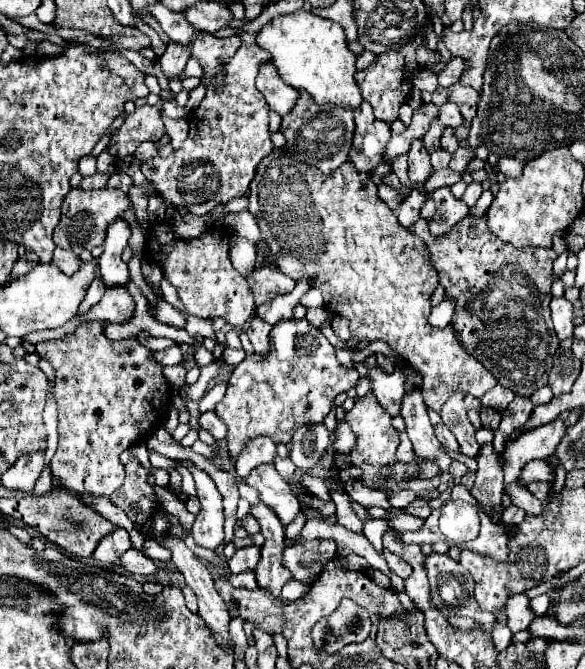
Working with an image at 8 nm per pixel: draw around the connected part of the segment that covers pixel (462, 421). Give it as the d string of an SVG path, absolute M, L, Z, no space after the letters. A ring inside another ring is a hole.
M452 394L452 396L446 400L440 416L442 416L442 422L448 424L448 428L450 428L452 434L456 436L456 440L458 440L458 444L460 444L460 452L466 454L466 456L470 456L470 458L476 458L480 446L478 446L478 442L474 440L474 432L476 432L476 430L474 430L474 426L472 426L470 420L468 420L468 414L466 414L466 410L464 410L462 398L464 398L462 394Z

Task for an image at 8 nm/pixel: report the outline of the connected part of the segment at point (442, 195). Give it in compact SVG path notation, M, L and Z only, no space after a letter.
M448 186L436 188L430 194L430 198L436 202L436 214L430 220L432 236L442 236L442 234L450 232L450 228L468 214L468 206L462 200L454 198Z

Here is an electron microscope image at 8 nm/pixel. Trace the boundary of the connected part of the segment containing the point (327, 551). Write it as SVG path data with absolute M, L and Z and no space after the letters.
M306 540L296 542L284 550L284 566L292 572L294 580L312 584L324 570L326 562L336 556L334 540Z

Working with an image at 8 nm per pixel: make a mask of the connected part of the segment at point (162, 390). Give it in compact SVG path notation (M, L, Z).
M88 322L60 340L38 342L36 354L46 358L56 372L54 398L58 406L58 450L52 458L52 474L62 480L62 486L74 490L76 496L112 496L124 482L124 466L120 454L134 442L144 440L152 432L164 426L168 418L168 406L172 394L168 380L162 374L162 366L154 362L154 350L142 346L134 336L122 340L110 340L104 334L108 322Z

